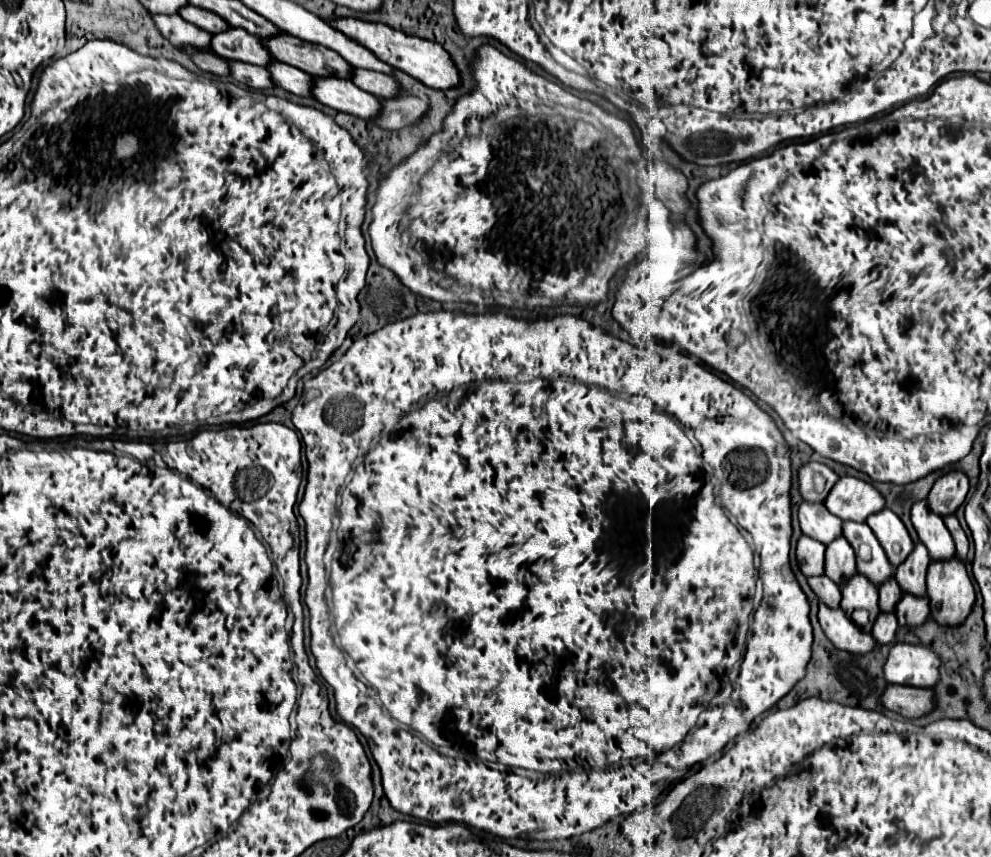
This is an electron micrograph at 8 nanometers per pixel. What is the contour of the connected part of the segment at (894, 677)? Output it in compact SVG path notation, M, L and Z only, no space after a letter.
M897 642L893 644L885 662L885 678L891 684L933 688L939 682L941 658L921 644Z

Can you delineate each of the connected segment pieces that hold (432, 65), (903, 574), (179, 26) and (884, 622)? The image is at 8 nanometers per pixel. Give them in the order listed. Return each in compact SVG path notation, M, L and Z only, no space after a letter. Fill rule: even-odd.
M339 18L339 20L333 20L331 26L335 26L345 36L349 36L349 38L357 40L359 44L363 44L365 48L369 48L383 62L389 62L393 68L403 70L405 74L413 76L415 80L423 82L429 88L447 90L447 88L455 88L461 84L459 70L455 68L455 64L453 64L451 56L445 52L445 48L439 46L437 42L429 42L429 40L415 38L415 36L405 36L403 32L397 32L385 24L363 22L363 20L355 20L355 18Z
M917 544L915 550L909 554L909 558L897 566L895 570L895 580L901 586L905 594L911 596L927 596L925 594L925 572L929 566L931 558L927 554L927 548L923 544Z
M165 14L165 16L153 16L157 28L161 28L161 34L177 48L193 48L193 50L205 50L211 46L211 34L185 22L179 14Z
M879 614L875 624L873 624L873 638L877 644L891 644L895 640L895 632L897 632L897 618L891 614Z

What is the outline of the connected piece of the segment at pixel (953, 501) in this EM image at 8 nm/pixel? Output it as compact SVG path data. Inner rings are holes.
M953 470L933 484L927 496L927 504L935 514L951 516L965 502L967 492L969 492L969 478L963 472Z

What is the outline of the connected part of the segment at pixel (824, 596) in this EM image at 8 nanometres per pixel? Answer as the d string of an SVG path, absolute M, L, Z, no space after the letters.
M815 576L809 578L809 586L811 590L819 596L819 600L829 606L829 608L837 608L841 602L841 590L835 582L831 582L827 576Z

